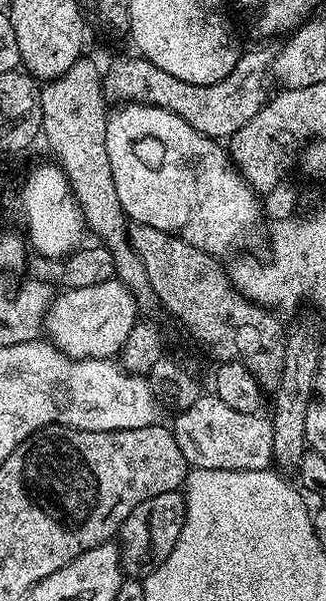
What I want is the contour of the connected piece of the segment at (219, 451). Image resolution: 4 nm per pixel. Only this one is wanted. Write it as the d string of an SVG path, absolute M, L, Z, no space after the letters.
M201 395L196 403L176 413L176 422L170 428L178 443L182 455L188 460L192 469L221 469L222 471L258 471L273 464L274 431L267 416L260 417L259 412L243 413L234 411L227 403L222 403L215 395Z

